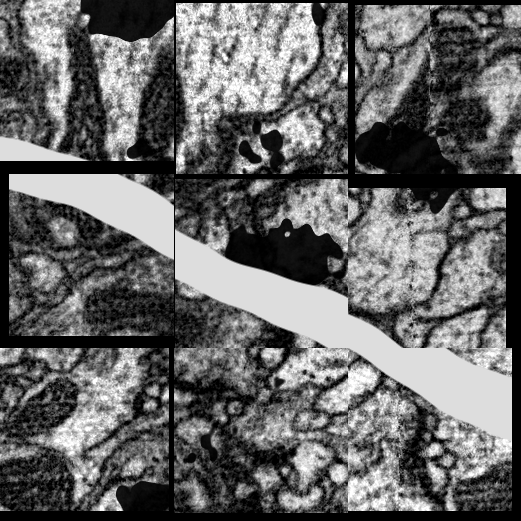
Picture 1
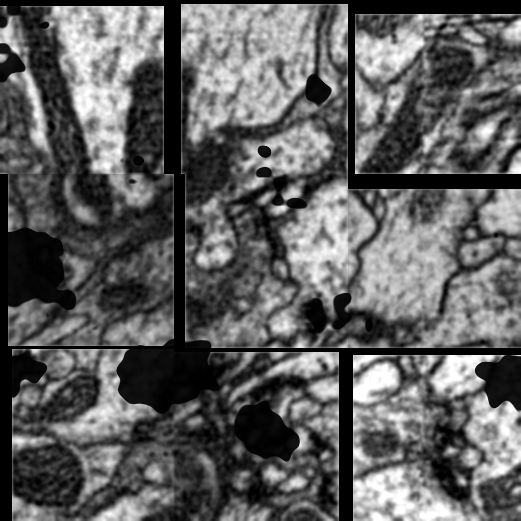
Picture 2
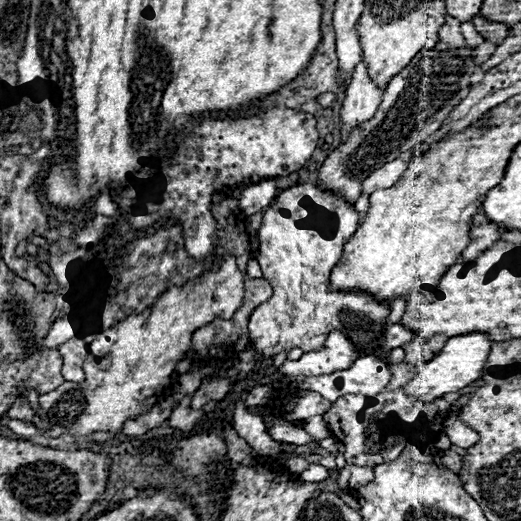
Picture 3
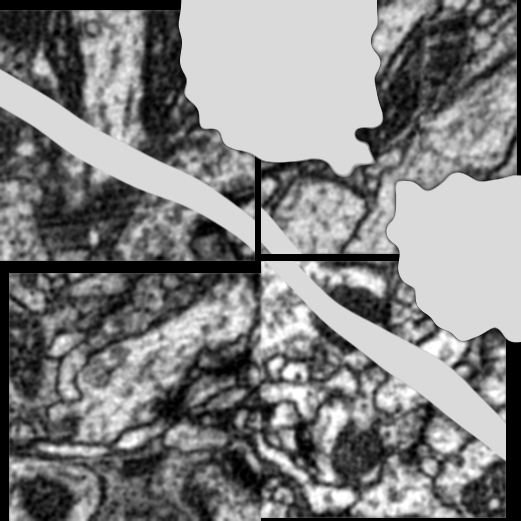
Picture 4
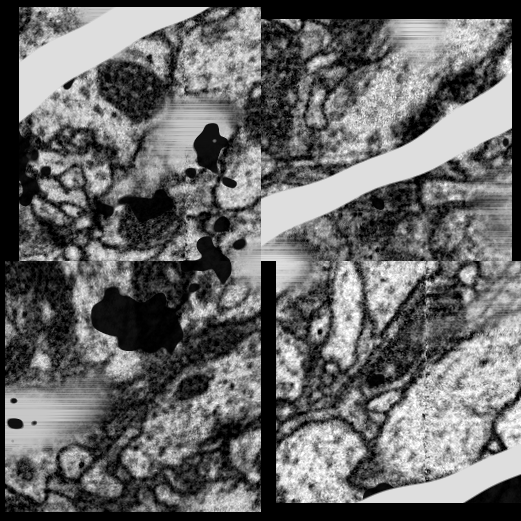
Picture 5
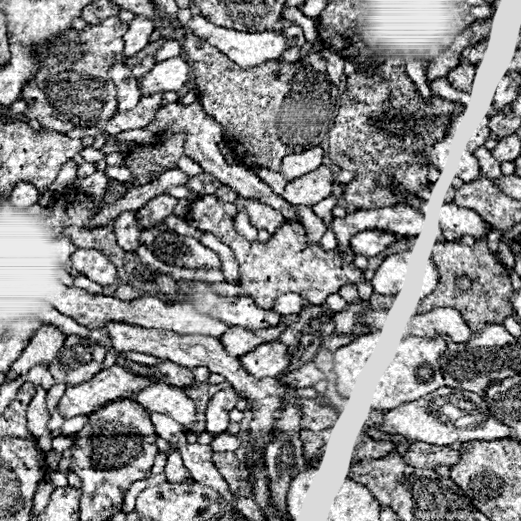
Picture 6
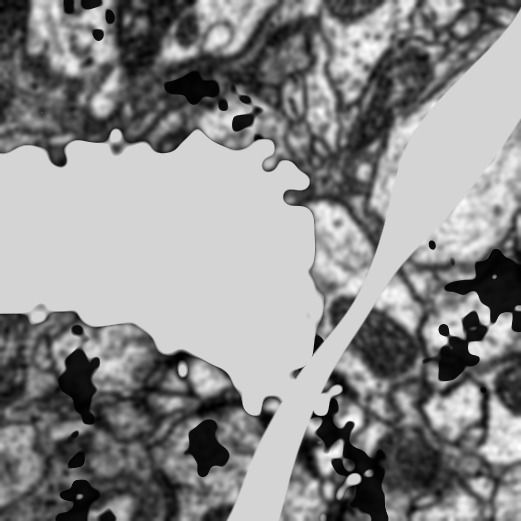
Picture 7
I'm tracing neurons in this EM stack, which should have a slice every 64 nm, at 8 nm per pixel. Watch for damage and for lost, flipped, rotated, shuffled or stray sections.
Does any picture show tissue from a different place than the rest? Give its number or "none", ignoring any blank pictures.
6

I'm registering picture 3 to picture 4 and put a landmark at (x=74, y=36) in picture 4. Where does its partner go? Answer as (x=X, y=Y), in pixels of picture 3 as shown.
(x=66, y=46)

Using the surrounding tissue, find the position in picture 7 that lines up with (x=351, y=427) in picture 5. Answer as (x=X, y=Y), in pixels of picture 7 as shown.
(x=345, y=203)

